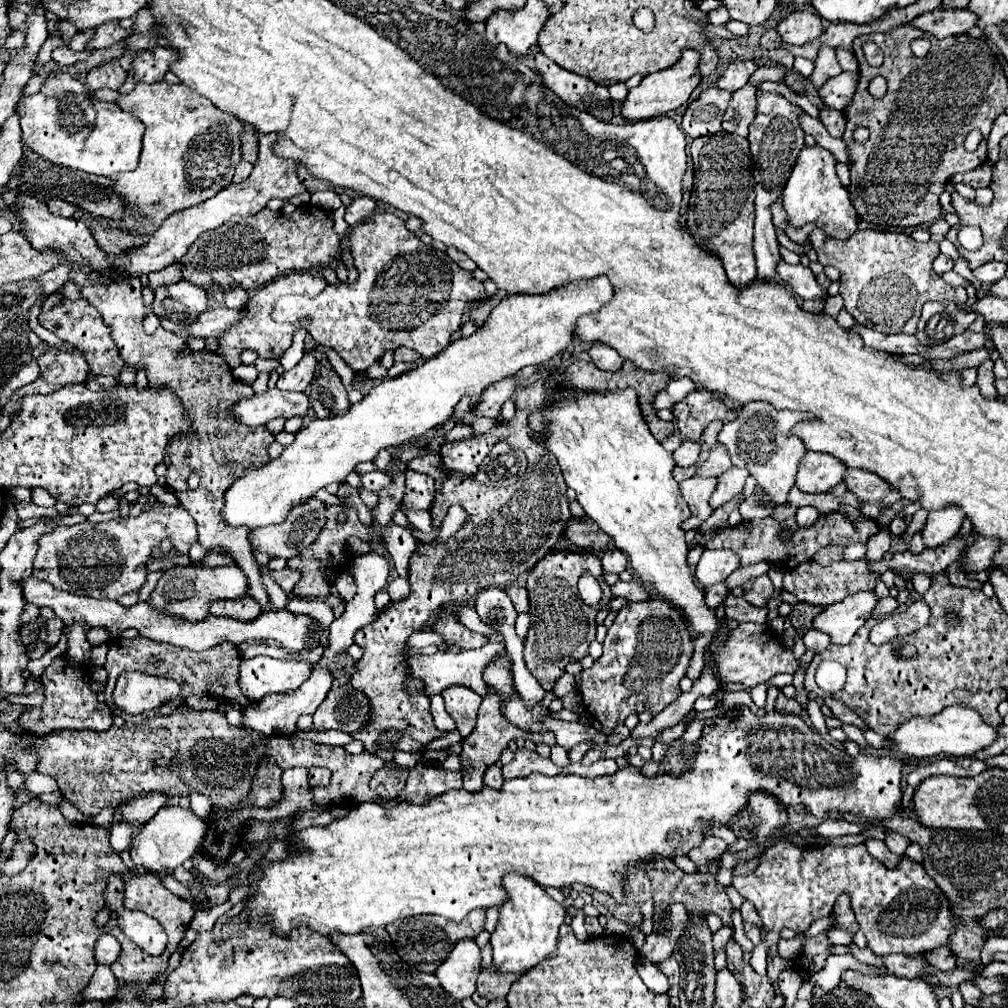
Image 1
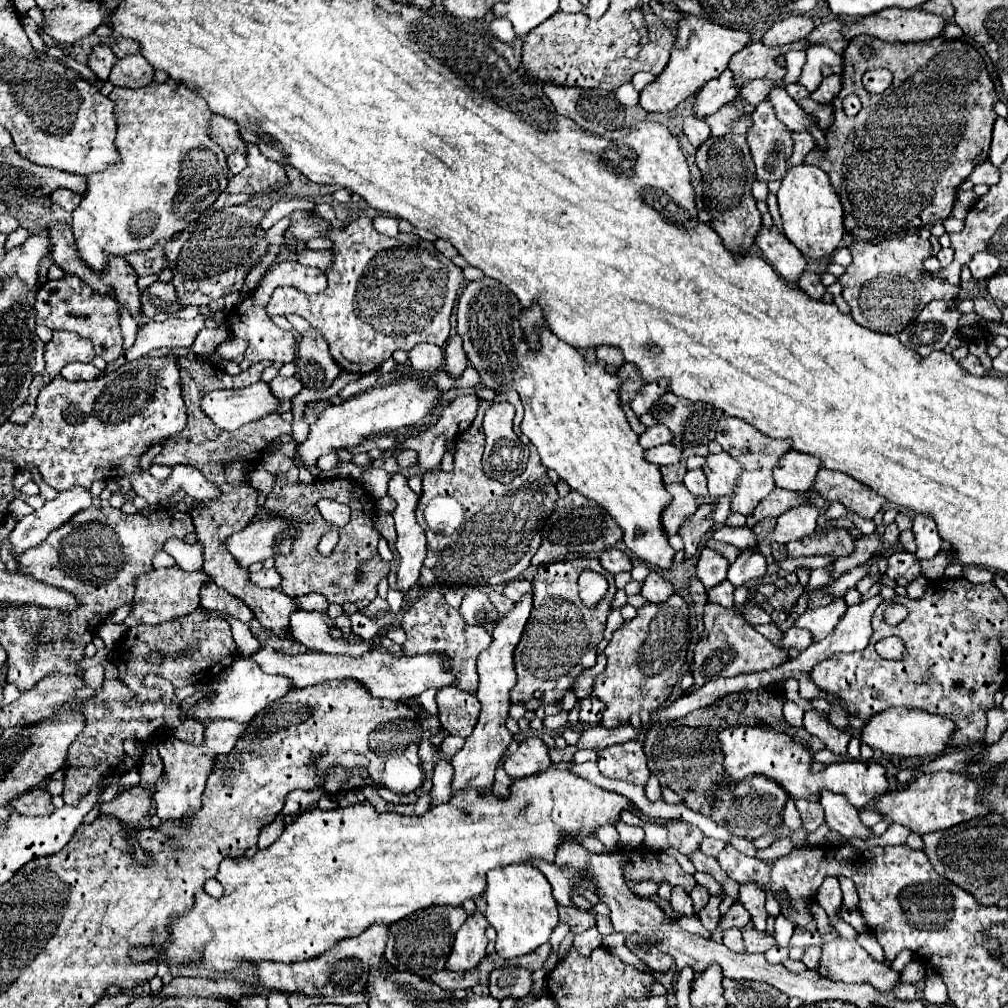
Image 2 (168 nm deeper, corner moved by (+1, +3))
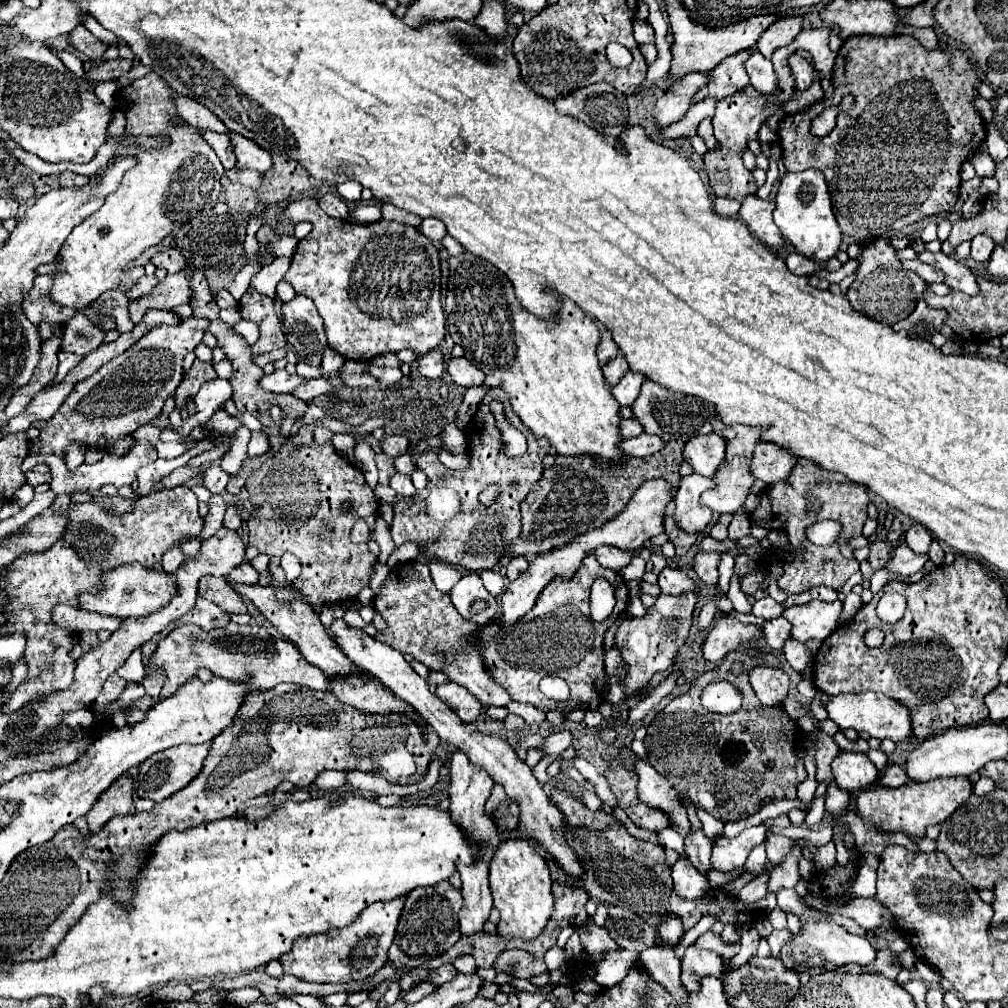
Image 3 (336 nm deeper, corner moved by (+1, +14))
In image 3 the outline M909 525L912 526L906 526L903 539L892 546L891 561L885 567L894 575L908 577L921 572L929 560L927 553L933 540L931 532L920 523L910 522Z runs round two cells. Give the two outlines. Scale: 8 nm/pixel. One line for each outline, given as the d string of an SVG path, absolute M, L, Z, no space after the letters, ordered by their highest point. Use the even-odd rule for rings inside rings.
M910 522L909 525L912 526L910 526L910 528L906 526L902 541L904 541L906 546L915 554L927 555L933 540L931 532L920 523Z
M899 541L891 549L891 561L888 561L885 569L892 574L901 574L908 577L923 570L924 564L929 560L925 554L915 554L906 546L904 541Z

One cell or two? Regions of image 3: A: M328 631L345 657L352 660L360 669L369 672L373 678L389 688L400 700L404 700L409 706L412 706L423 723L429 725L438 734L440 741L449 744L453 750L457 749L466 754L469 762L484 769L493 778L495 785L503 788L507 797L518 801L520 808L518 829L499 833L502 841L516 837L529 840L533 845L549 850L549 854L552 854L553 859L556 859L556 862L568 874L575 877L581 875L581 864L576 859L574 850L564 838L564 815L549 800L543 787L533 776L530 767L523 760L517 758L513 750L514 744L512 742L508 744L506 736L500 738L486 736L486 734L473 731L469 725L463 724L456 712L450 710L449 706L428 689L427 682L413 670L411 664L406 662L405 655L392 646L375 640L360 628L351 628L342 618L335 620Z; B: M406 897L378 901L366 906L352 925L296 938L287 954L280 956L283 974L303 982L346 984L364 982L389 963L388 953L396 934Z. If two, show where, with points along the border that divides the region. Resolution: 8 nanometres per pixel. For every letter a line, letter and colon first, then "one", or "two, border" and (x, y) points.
A: one
B: one

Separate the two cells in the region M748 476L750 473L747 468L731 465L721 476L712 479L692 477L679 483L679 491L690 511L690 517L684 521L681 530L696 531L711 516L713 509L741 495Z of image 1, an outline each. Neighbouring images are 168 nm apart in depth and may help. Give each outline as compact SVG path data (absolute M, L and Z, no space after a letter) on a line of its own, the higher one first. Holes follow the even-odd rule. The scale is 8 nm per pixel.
M731 465L731 468L726 469L721 476L717 477L716 488L709 499L711 508L719 508L735 496L741 495L748 476L750 473L745 467Z
M692 477L679 483L681 492L687 507L689 507L690 517L684 521L682 531L694 530L702 524L711 514L713 509L709 505L709 499L717 485L717 477Z

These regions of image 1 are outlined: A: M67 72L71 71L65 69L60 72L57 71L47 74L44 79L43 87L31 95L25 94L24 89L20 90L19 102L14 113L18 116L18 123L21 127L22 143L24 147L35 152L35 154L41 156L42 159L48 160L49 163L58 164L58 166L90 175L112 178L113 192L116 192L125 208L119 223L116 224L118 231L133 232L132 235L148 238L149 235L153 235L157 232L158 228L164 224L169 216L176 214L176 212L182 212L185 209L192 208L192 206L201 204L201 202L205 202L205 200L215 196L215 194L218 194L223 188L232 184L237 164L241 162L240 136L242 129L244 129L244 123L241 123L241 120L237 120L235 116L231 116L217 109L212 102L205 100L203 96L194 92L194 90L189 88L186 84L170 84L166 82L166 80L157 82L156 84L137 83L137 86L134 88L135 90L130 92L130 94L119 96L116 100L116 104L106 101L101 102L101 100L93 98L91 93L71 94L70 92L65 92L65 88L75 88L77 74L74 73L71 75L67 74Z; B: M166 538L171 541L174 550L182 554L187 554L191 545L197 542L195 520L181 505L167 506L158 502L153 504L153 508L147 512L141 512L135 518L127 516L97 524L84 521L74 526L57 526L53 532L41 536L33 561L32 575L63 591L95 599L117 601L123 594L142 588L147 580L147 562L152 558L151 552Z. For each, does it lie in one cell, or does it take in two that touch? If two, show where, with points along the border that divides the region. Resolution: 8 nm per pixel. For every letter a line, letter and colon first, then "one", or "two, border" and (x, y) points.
A: two, border (117, 103), (139, 120), (144, 129), (137, 165), (131, 170), (117, 173), (112, 178)
B: one

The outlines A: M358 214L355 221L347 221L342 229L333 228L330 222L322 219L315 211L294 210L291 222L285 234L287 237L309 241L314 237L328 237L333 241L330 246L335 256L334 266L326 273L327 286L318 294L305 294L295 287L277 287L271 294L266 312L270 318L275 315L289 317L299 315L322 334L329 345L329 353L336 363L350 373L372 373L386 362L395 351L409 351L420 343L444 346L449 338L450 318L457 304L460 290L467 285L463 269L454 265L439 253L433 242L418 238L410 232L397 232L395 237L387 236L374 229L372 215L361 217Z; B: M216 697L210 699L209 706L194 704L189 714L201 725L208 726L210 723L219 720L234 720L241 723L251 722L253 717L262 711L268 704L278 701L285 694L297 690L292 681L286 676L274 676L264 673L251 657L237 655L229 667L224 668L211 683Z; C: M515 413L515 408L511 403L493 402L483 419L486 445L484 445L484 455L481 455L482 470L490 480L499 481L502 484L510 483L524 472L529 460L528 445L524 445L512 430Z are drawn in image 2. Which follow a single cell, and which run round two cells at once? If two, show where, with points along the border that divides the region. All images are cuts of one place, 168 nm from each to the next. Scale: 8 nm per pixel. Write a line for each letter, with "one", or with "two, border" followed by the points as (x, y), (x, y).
A: one
B: one
C: one

